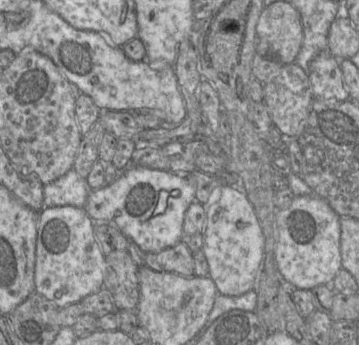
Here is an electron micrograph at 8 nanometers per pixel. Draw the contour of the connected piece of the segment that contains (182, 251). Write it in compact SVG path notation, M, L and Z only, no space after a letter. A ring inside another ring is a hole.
M182 242L159 253L146 253L145 266L157 272L176 273L181 276L194 275L192 252Z

